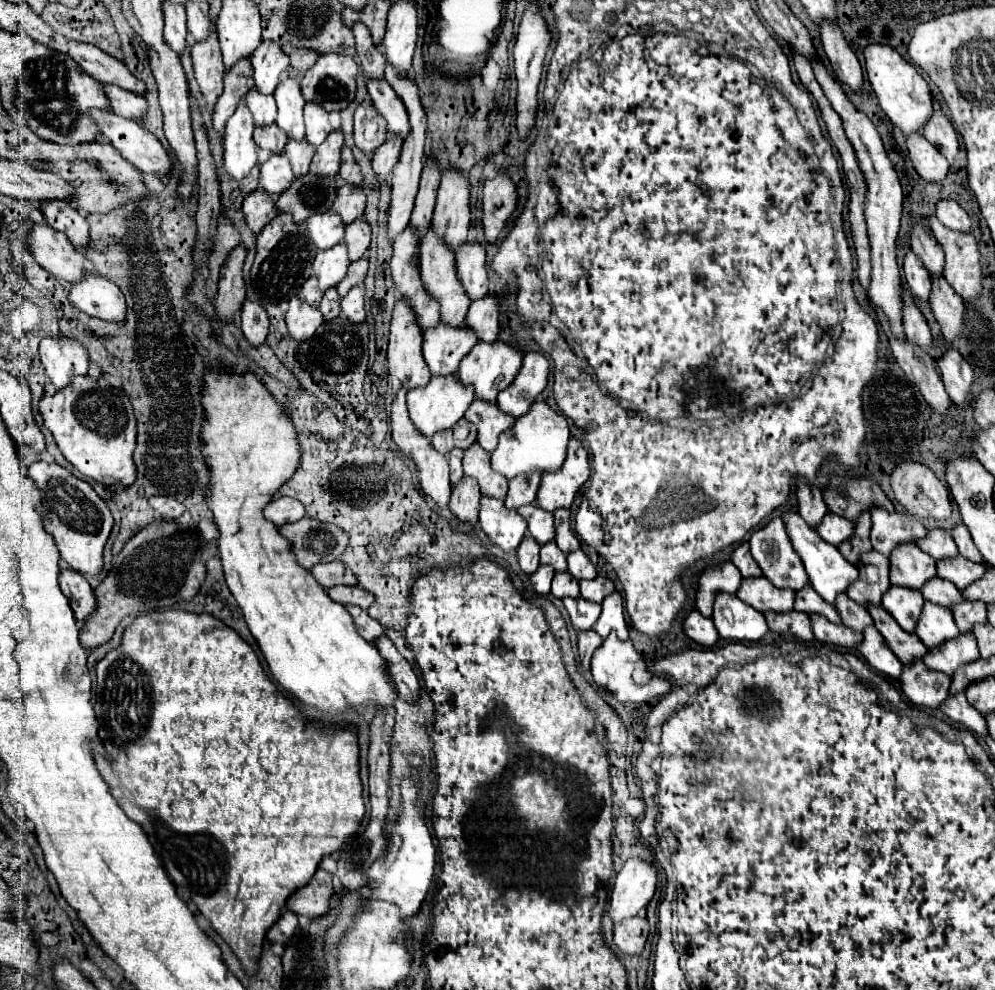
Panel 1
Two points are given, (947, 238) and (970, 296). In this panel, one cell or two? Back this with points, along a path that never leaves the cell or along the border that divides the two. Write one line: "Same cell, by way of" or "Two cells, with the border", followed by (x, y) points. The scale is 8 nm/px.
Same cell, by way of (957, 267)

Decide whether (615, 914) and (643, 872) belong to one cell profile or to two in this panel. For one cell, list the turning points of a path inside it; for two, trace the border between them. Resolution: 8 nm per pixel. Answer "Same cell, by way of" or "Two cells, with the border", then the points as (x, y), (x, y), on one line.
Same cell, by way of (631, 893)

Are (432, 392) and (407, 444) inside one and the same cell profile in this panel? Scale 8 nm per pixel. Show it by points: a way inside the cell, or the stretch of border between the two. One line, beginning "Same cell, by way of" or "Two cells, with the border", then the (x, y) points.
Two cells, with the border (408, 390), (406, 406), (409, 417), (419, 430), (419, 433), (423, 437), (430, 438)

